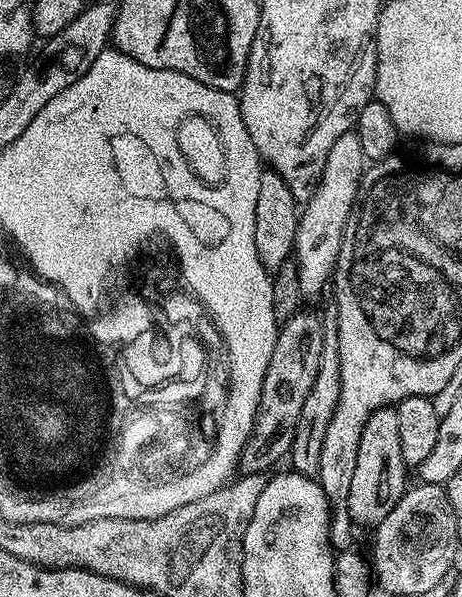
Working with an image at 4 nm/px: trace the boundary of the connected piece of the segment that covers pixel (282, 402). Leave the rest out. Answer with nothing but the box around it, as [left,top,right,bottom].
[238,309,323,475]

